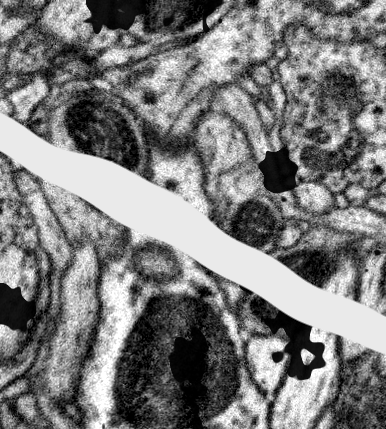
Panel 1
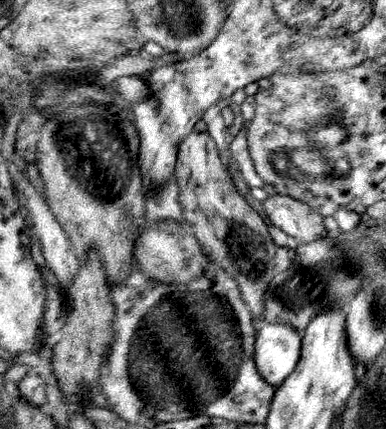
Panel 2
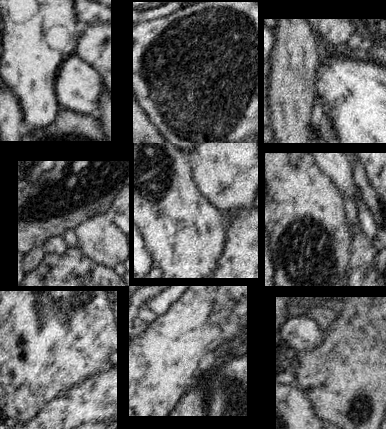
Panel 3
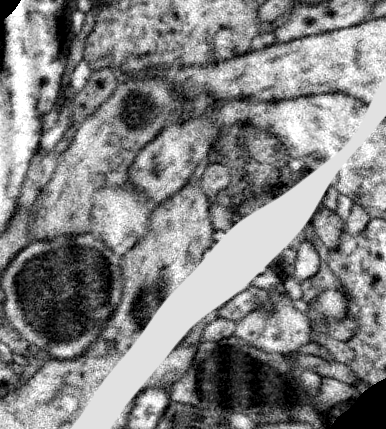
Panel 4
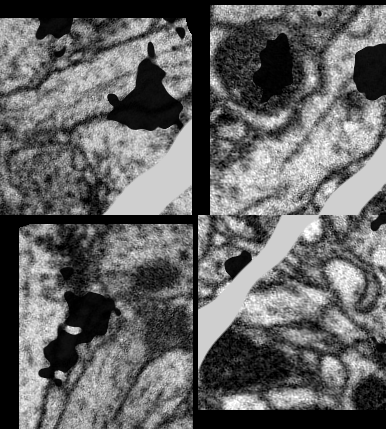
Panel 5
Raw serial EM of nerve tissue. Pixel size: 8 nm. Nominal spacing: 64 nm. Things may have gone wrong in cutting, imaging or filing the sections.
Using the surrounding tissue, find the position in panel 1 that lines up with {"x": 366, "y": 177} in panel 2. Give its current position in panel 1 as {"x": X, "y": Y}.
{"x": 378, "y": 154}

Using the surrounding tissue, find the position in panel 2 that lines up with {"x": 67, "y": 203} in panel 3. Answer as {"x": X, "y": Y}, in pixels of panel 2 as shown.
{"x": 339, "y": 259}

